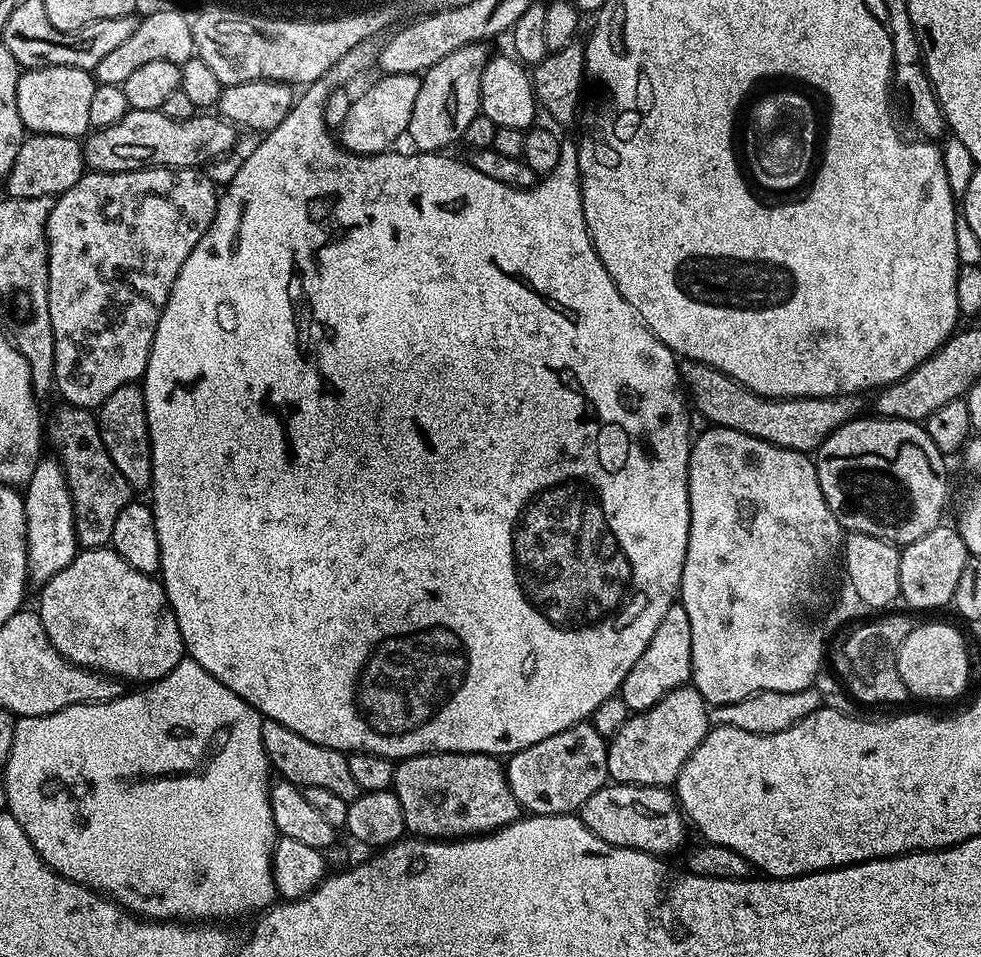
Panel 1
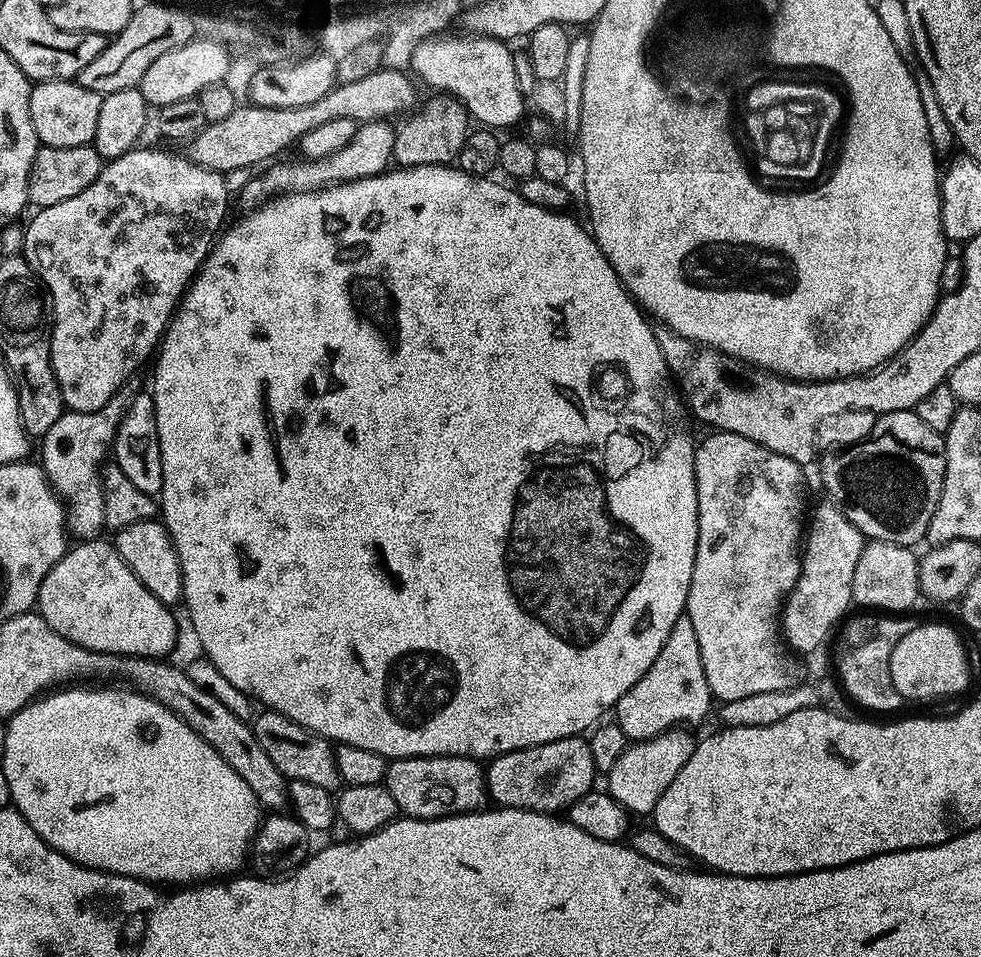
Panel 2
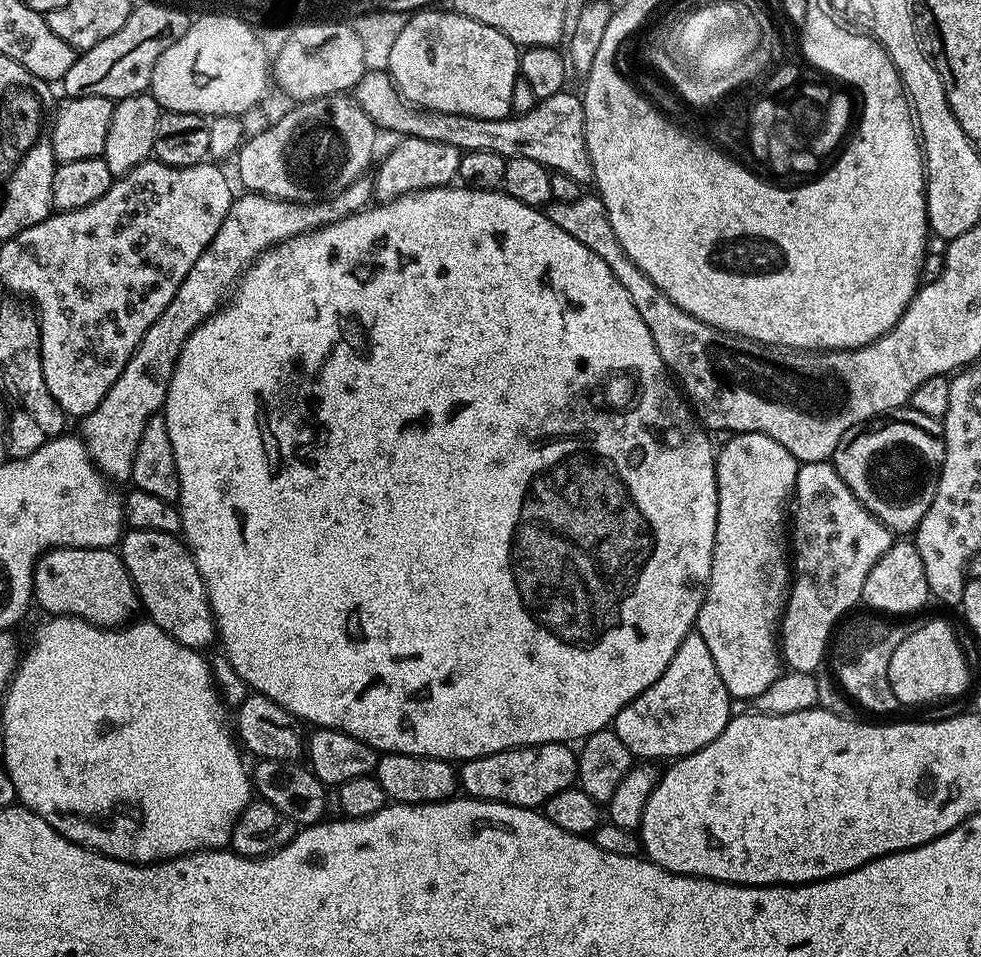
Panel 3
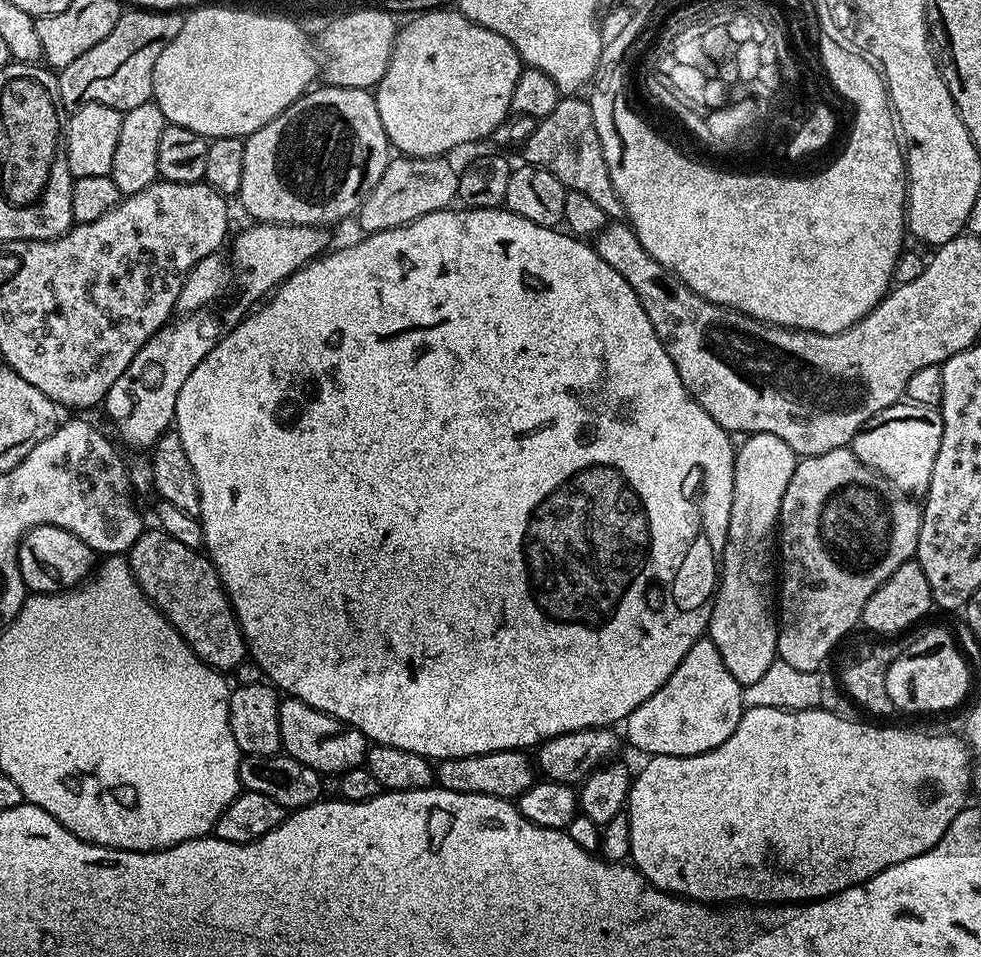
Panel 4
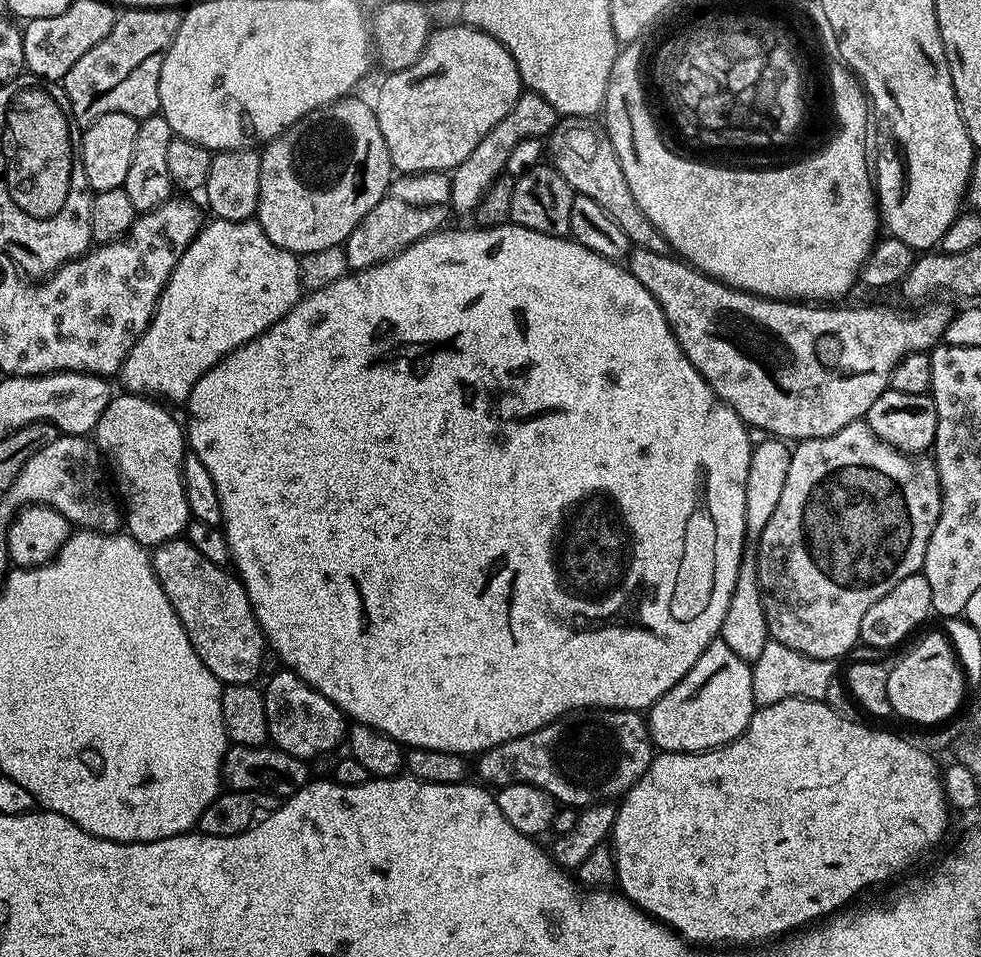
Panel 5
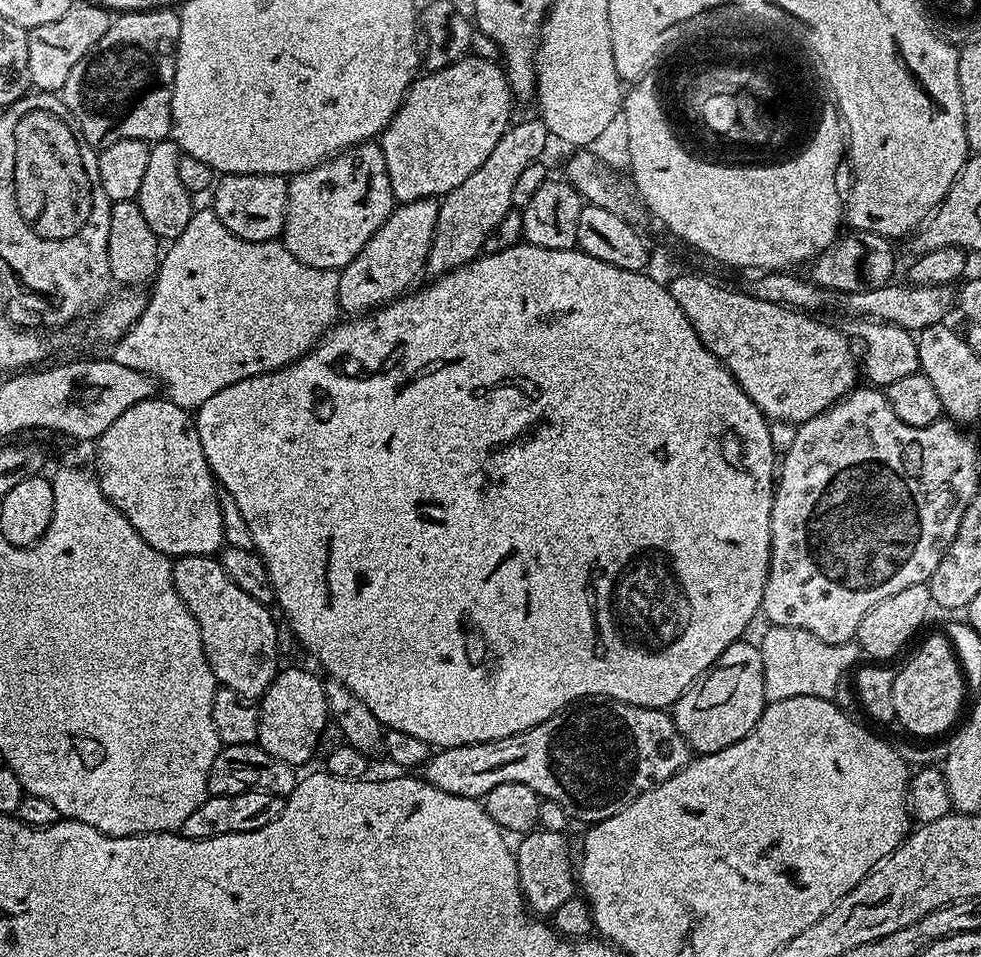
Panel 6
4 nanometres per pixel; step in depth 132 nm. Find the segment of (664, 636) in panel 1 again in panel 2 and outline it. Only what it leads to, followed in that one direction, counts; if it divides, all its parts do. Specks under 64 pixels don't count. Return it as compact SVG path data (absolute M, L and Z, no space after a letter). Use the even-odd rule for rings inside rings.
M685 614L678 618L678 622L674 622L674 630L670 630L670 638L666 638L666 642L662 642L662 650L658 650L658 658L654 658L654 663L650 666L650 670L646 670L646 674L642 678L638 678L638 682L634 682L634 686L630 686L630 690L626 690L626 694L622 694L622 698L618 698L614 709L614 723L622 730L622 734L628 736L629 741L649 740L658 734L669 732L672 728L702 723L707 718L712 704L714 708L714 697L710 690L710 682L706 682L706 674L702 670L702 650L698 650L698 633L694 631L694 622L690 622L690 618Z

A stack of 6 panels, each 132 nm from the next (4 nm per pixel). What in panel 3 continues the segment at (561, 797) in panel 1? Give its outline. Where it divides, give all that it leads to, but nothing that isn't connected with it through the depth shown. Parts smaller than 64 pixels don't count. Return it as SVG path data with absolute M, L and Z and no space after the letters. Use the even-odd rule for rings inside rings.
M567 743L532 744L528 748L511 748L498 754L463 761L458 768L458 784L474 800L493 800L519 808L539 809L554 794L573 787L576 779L576 757Z

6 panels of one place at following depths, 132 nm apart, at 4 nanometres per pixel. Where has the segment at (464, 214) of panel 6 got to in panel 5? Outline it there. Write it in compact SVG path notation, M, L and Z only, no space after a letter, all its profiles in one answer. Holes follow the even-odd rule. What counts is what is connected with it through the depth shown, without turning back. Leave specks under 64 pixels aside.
M521 91L518 102L514 102L510 114L506 114L506 118L502 118L502 122L498 122L498 126L494 126L494 130L490 130L490 134L486 134L486 138L482 138L478 146L474 146L474 151L470 154L470 158L466 158L466 162L452 169L450 173L451 211L475 213L484 195L505 171L506 158L510 158L514 146L518 146L518 142L526 138L547 137L557 123L558 113L554 110L554 106L550 106L550 102L546 102L546 98L542 98L537 92Z

